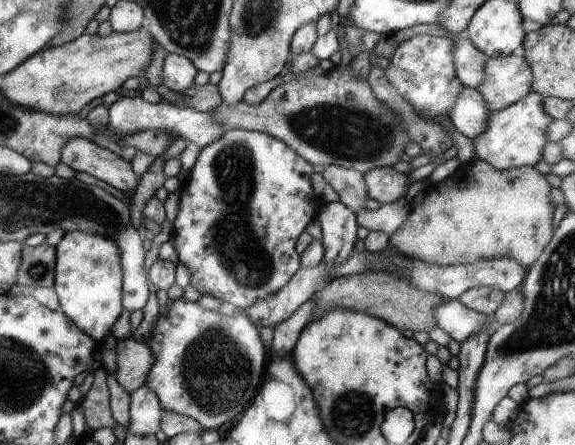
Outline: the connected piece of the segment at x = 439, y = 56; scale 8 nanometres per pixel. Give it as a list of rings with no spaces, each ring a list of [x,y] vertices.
[[[417,35],[409,41],[401,43],[391,61],[390,67],[386,69],[387,80],[394,85],[396,90],[414,108],[425,111],[434,120],[441,119],[442,115],[448,116],[454,107],[458,94],[462,91],[462,83],[458,79],[457,69],[454,67],[453,57],[454,41],[447,37],[433,37],[431,35]]]

